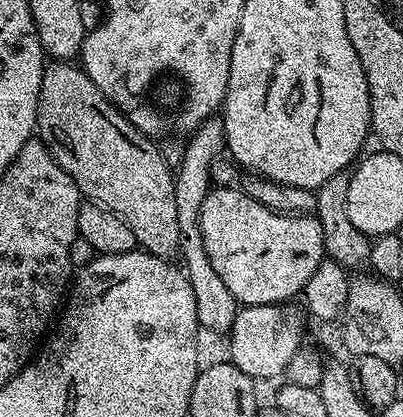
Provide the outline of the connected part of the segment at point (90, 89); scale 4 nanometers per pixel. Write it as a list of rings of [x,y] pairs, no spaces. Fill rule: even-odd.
[[[51,60],[44,65],[43,75],[41,76],[41,92],[39,93],[39,103],[37,104],[35,128],[38,141],[45,143],[53,156],[53,160],[57,160],[57,164],[61,164],[61,168],[65,168],[65,172],[69,172],[69,176],[77,184],[80,195],[82,195],[84,199],[93,201],[98,204],[98,206],[103,206],[109,212],[118,214],[121,220],[125,220],[125,224],[129,224],[129,232],[133,232],[136,243],[138,243],[142,249],[146,250],[147,253],[155,254],[158,258],[165,258],[168,260],[174,259],[174,257],[179,254],[177,192],[175,191],[175,176],[173,170],[167,166],[160,147],[156,145],[148,135],[141,133],[124,114],[120,114],[118,108],[101,92],[101,88],[97,88],[97,84],[93,84],[93,80],[89,80],[89,76],[86,72],[76,65],[74,61]]]

